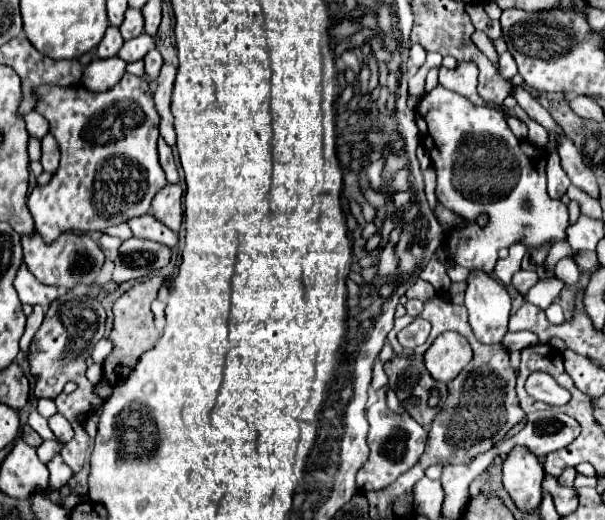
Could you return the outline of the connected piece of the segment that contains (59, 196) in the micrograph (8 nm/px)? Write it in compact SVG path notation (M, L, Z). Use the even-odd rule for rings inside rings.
M126 73L118 81L118 85L104 93L92 93L82 85L72 85L66 89L56 85L44 85L36 93L36 111L48 119L50 133L56 137L62 151L60 167L52 175L50 183L34 187L28 197L28 209L34 217L40 237L46 243L52 243L64 231L104 231L110 225L118 225L130 221L132 217L148 213L152 197L158 189L166 185L166 177L156 153L160 115L154 109L152 87L148 85L148 81Z

